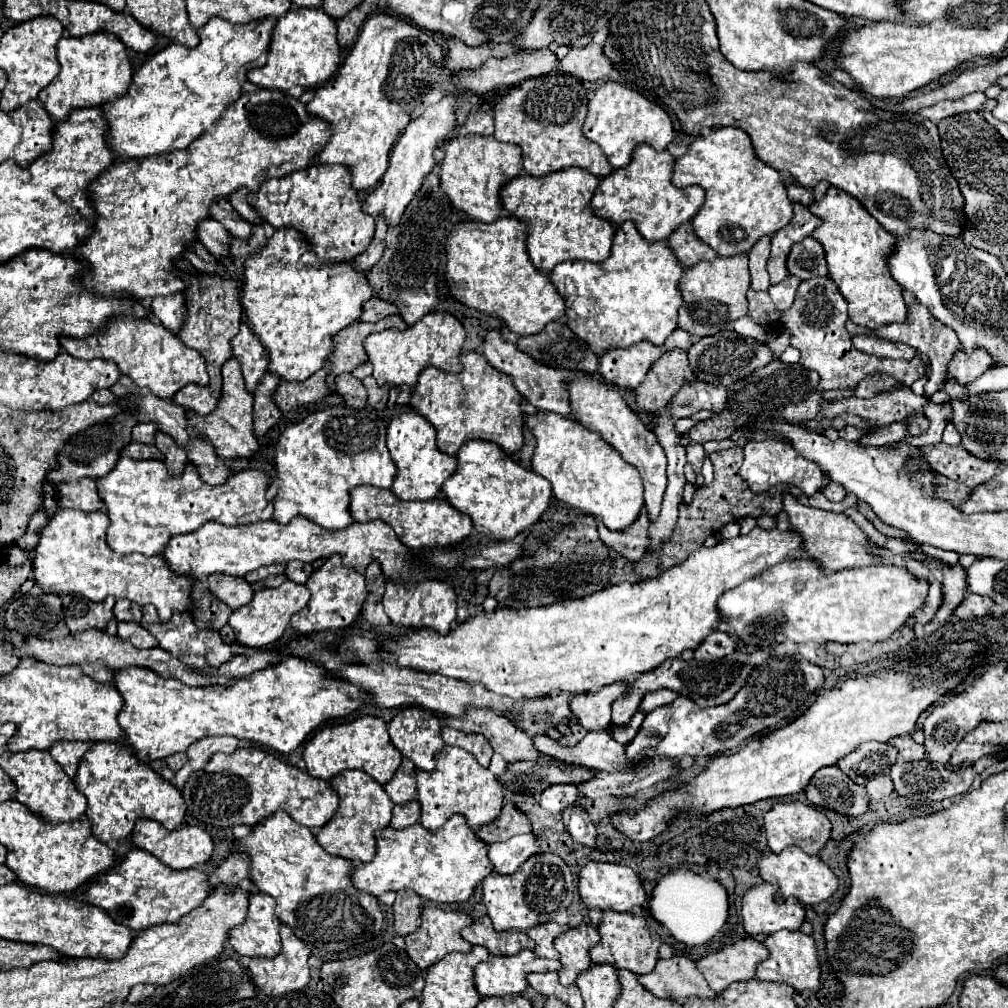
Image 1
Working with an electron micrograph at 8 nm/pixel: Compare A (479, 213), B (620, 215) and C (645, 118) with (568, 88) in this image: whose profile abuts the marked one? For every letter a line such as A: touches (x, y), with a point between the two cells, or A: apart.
A: touches (513, 144)
B: touches (607, 175)
C: touches (594, 142)

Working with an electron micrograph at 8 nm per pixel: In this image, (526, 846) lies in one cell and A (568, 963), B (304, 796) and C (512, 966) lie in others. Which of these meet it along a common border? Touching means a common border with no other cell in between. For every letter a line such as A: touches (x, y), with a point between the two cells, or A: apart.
A: apart
B: apart
C: apart

